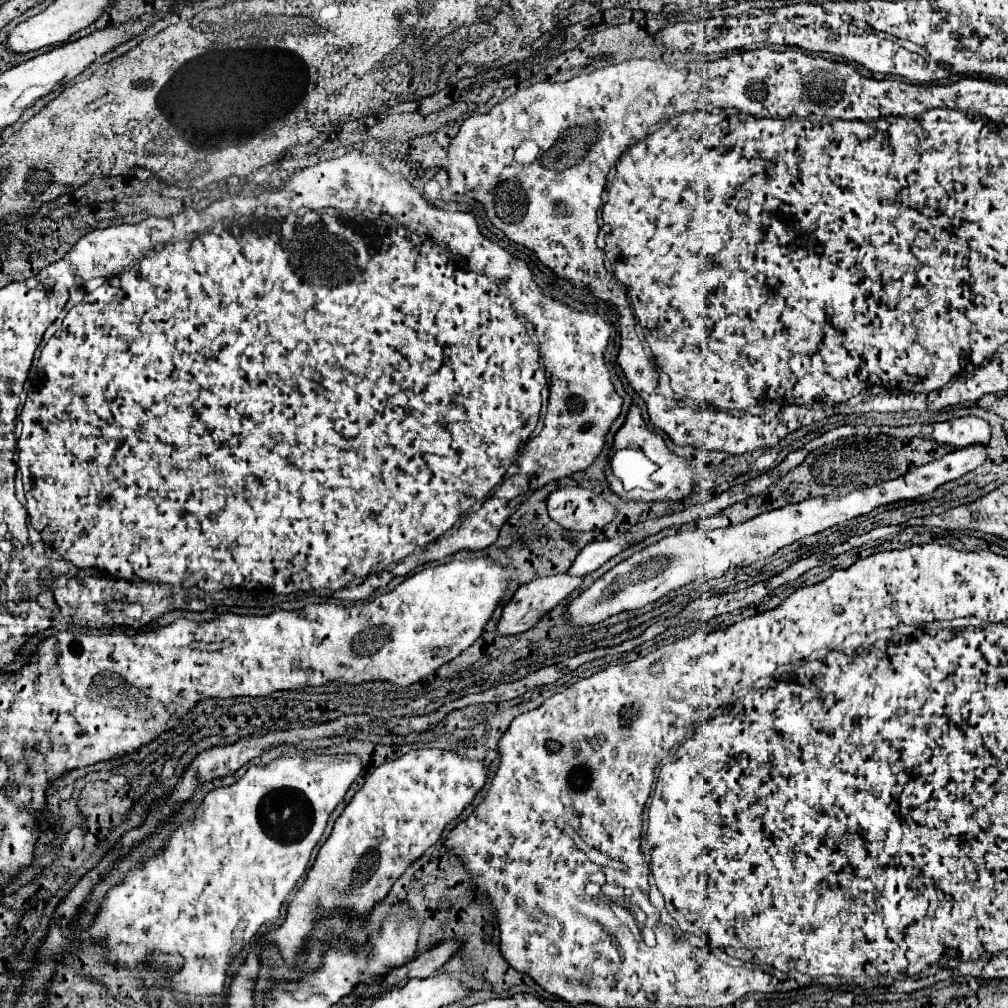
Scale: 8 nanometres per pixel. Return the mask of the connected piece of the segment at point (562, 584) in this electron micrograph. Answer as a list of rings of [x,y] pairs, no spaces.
[[[554,575],[554,577],[538,577],[526,585],[522,585],[514,597],[504,605],[502,617],[496,625],[496,635],[514,635],[528,631],[534,627],[548,611],[552,611],[562,599],[566,599],[574,589],[578,589],[582,583],[582,577],[570,577],[570,575]]]

